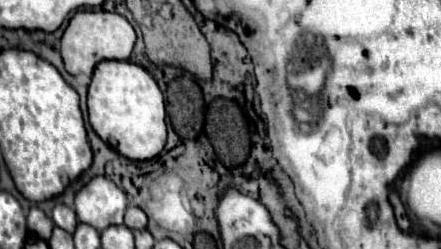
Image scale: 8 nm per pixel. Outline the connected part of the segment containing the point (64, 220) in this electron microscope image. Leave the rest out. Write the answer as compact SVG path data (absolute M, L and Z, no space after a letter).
M61 203L55 205L51 217L53 217L55 225L61 227L63 231L67 231L67 233L73 233L75 227L77 227L77 215L75 215L75 211L69 209L67 205L61 205Z

